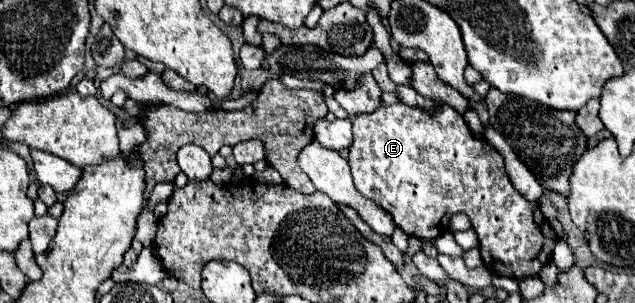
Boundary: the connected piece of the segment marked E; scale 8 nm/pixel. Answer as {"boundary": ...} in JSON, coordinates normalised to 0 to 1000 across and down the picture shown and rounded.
{"boundary":[[[625,337],[619,350],[600,350],[581,383],[562,383],[556,396],[550,554],[559,620],[606,686],[619,713],[622,739],[644,779],[682,792],[704,759],[704,733],[713,706],[732,700],[745,739],[745,759],[754,772],[754,825],[764,878],[786,911],[808,924],[846,911],[868,858],[871,812],[880,792],[855,719],[849,680],[830,667],[808,620],[792,554],[789,508],[773,488],[767,462],[751,455],[735,422],[729,383],[707,350],[691,350],[685,370],[672,370],[666,356],[647,356]]]}

